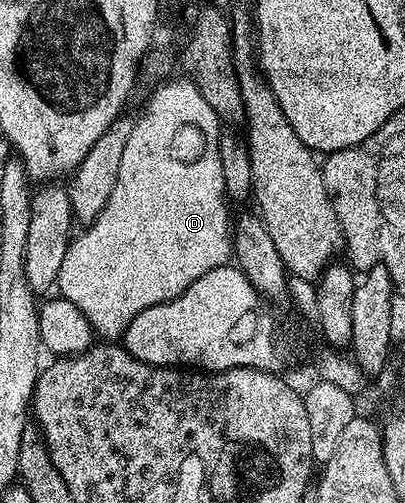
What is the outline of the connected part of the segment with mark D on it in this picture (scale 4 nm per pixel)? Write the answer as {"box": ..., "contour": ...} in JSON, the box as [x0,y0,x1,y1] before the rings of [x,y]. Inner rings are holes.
{"box":[56,80,233,339],"contour":[[[166,80],[154,88],[158,89],[154,91],[153,98],[150,99],[149,106],[145,109],[145,114],[139,119],[136,118],[131,136],[127,139],[127,147],[123,147],[123,160],[119,162],[119,179],[115,183],[115,191],[111,191],[111,199],[107,199],[107,207],[103,207],[103,211],[98,217],[84,231],[81,231],[85,233],[79,234],[80,232],[78,232],[70,240],[67,255],[63,255],[63,267],[59,271],[56,288],[59,290],[60,296],[75,303],[75,307],[79,307],[81,314],[89,320],[89,326],[93,328],[94,334],[101,339],[120,338],[124,334],[125,328],[131,323],[131,319],[135,319],[135,315],[139,315],[139,311],[147,311],[147,307],[181,296],[183,291],[187,291],[187,287],[191,287],[191,283],[195,283],[195,279],[199,279],[199,275],[220,265],[230,264],[233,257],[231,216],[229,217],[228,211],[225,210],[227,198],[223,171],[219,163],[219,139],[223,132],[223,122],[215,115],[215,111],[207,103],[207,99],[203,99],[203,95],[199,95],[193,81],[173,80]]]}

